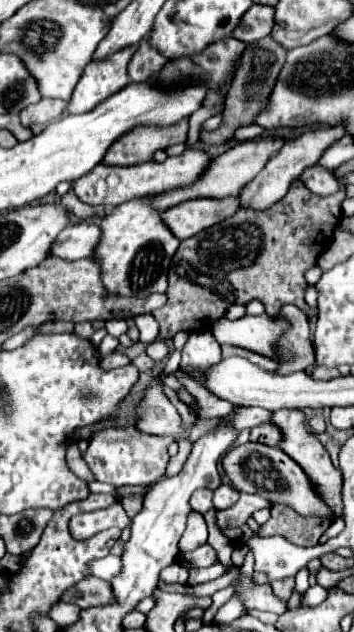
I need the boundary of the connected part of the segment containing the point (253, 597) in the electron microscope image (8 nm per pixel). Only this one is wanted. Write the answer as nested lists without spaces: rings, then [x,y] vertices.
[[[246,578],[236,594],[242,596],[248,610],[266,610],[266,612],[274,612],[274,614],[282,614],[284,610],[288,610],[288,604],[278,600],[272,594],[270,586],[256,586],[252,582],[252,578]]]

